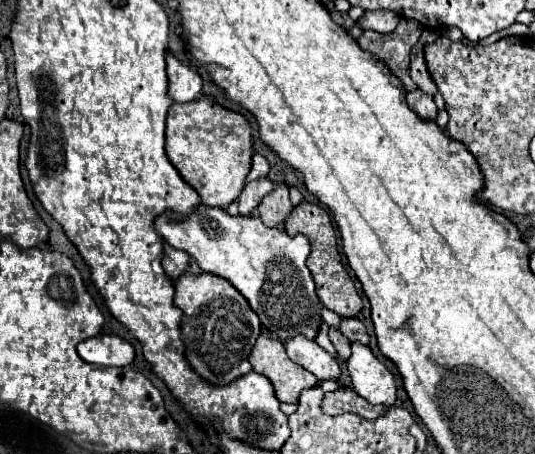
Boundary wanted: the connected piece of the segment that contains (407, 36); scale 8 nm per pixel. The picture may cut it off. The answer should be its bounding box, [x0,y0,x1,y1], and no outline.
[359,19,423,91]

